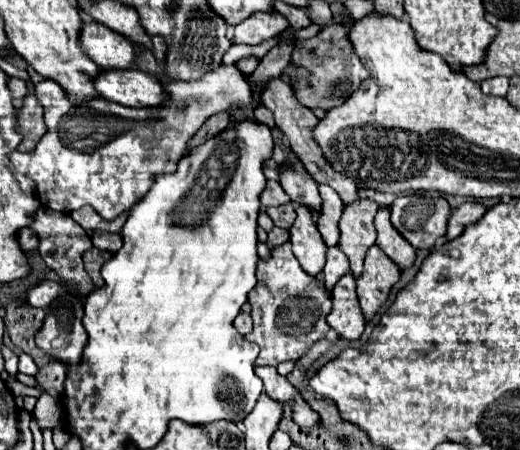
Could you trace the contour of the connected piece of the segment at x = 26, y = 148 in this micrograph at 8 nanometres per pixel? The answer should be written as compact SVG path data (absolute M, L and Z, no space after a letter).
M26 97L26 105L18 111L18 129L22 131L22 143L18 151L30 153L46 133L46 125L42 119L42 107L34 97Z

